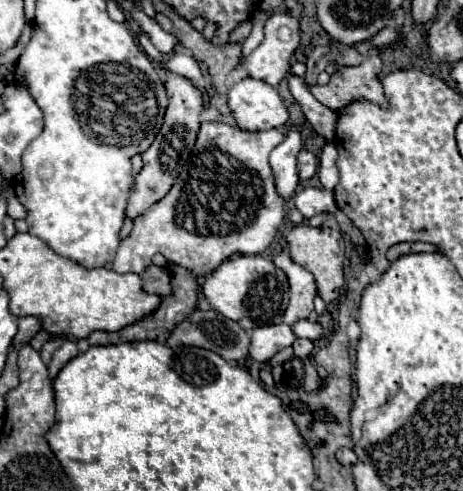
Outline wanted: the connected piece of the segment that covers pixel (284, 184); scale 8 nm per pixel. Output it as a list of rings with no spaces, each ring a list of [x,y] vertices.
[[[289,125],[285,141],[281,145],[277,145],[269,157],[269,163],[273,167],[273,175],[275,175],[277,191],[281,197],[285,197],[285,201],[297,191],[297,185],[299,185],[297,153],[301,151],[301,147],[303,147],[303,139],[301,139],[299,127]]]

